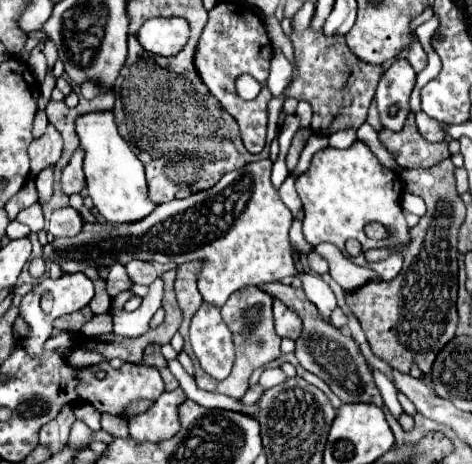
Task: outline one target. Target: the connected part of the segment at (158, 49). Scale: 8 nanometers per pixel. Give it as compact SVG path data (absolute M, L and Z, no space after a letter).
M168 17L168 19L148 19L138 31L140 45L162 57L172 57L188 43L190 25L182 17Z

